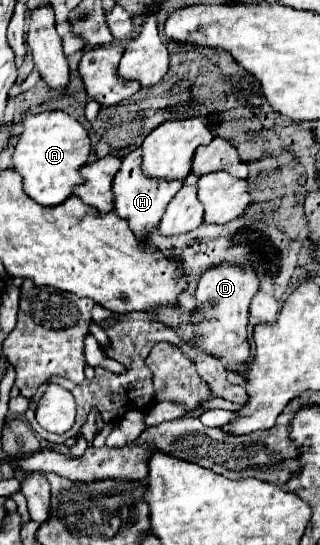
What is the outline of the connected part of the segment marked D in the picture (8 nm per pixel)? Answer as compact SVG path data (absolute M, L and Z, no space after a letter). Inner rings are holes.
M218 264L212 266L202 274L196 288L198 308L194 310L192 318L196 322L196 328L200 338L194 342L194 346L200 346L204 352L216 354L218 358L232 360L238 364L244 364L250 346L246 340L246 326L248 326L248 308L258 290L258 276L254 266L250 264Z

